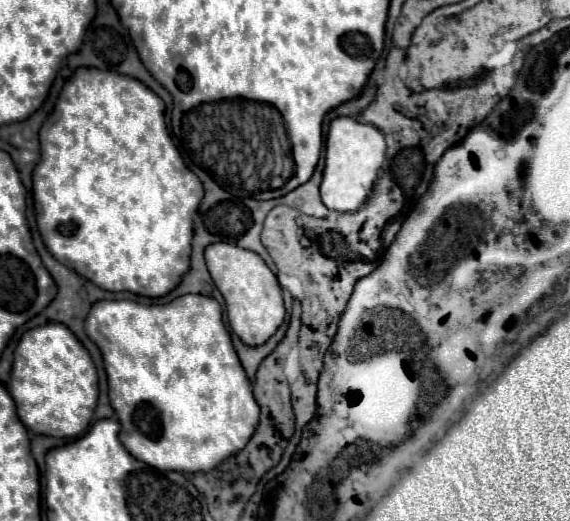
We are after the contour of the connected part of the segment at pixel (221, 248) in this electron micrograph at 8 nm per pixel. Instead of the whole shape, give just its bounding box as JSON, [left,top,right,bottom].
[204,242,286,346]

